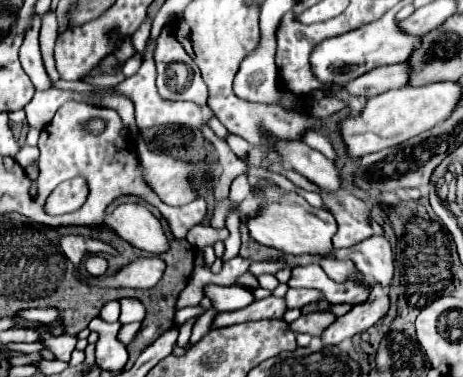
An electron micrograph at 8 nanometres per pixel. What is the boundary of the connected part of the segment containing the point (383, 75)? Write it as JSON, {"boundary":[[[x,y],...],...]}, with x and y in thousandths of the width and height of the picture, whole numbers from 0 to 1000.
{"boundary":[[[851,170],[851,175],[821,175],[808,180],[765,212],[756,212],[752,223],[743,223],[743,239],[765,249],[765,255],[782,255],[782,260],[803,260],[816,255],[825,244],[838,244],[847,233],[868,233],[881,223],[881,186],[877,170]]]}

